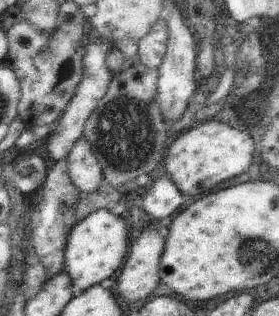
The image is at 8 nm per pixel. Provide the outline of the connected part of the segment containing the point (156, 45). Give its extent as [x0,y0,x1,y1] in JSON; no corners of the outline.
[138,17,168,69]

